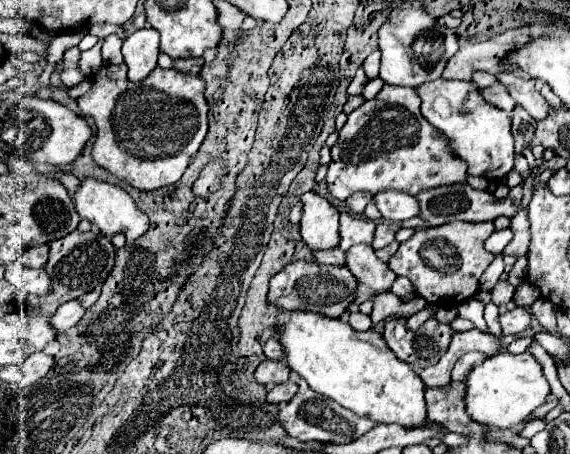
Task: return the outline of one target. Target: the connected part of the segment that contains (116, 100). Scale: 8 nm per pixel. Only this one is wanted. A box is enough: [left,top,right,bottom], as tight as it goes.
[77,64,209,190]

